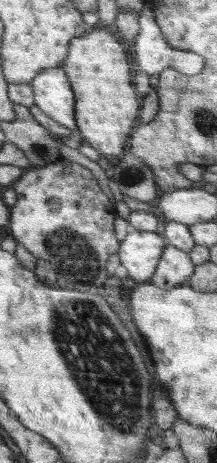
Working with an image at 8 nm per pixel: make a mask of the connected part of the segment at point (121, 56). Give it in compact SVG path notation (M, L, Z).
M96 25L91 32L75 37L69 46L69 54L60 64L70 77L76 100L75 124L83 140L100 154L115 156L125 148L129 130L137 120L139 102L131 84L131 70L127 54L119 40L107 30Z

